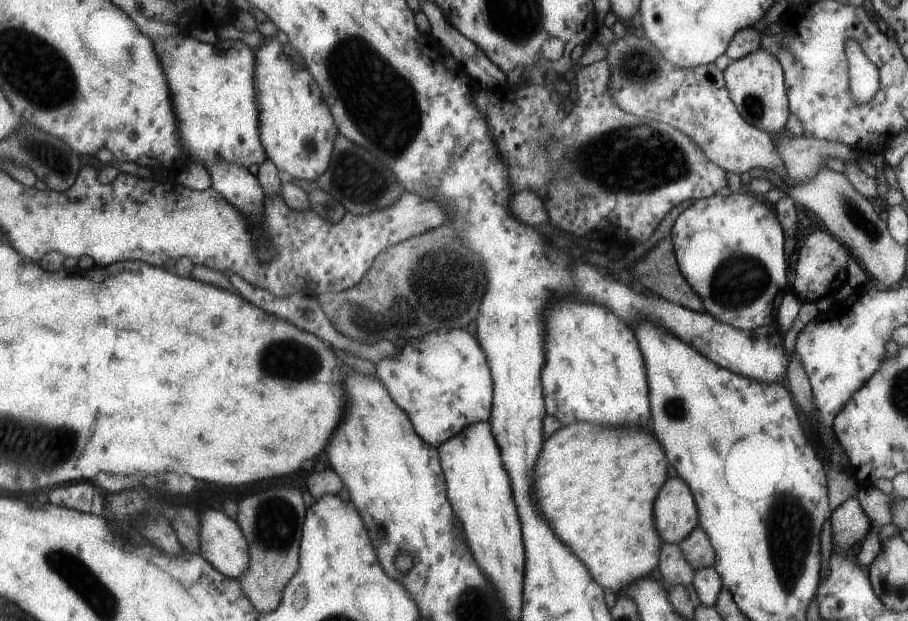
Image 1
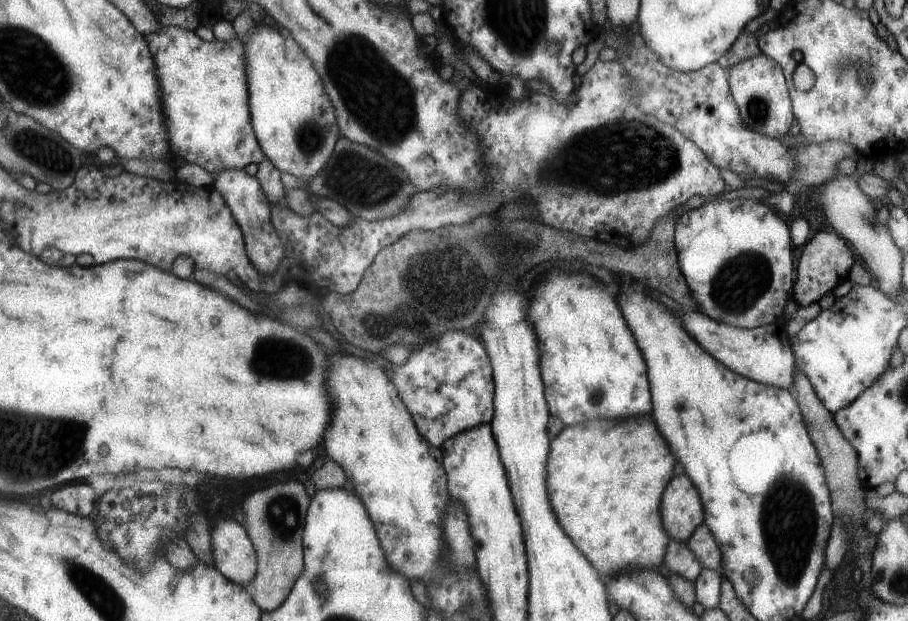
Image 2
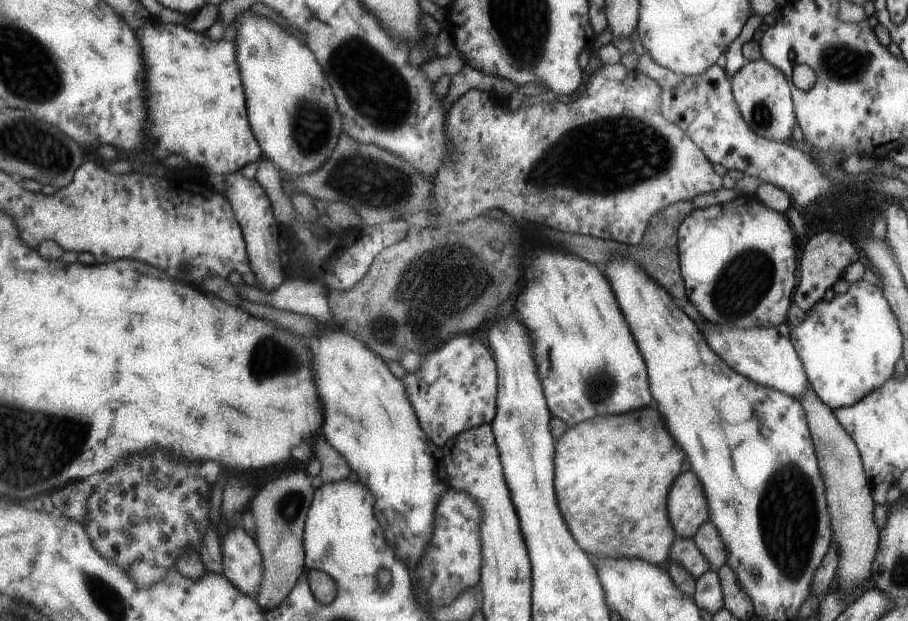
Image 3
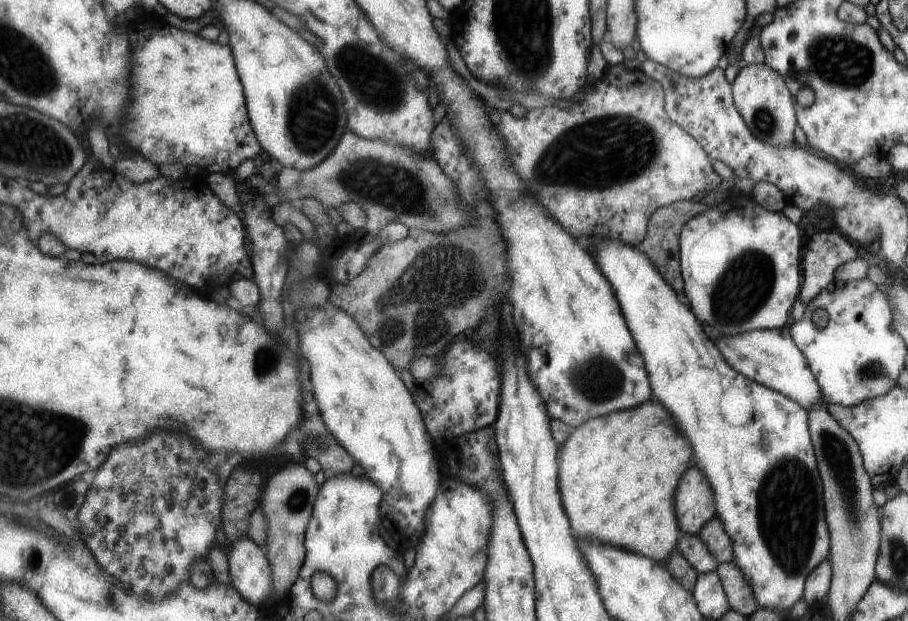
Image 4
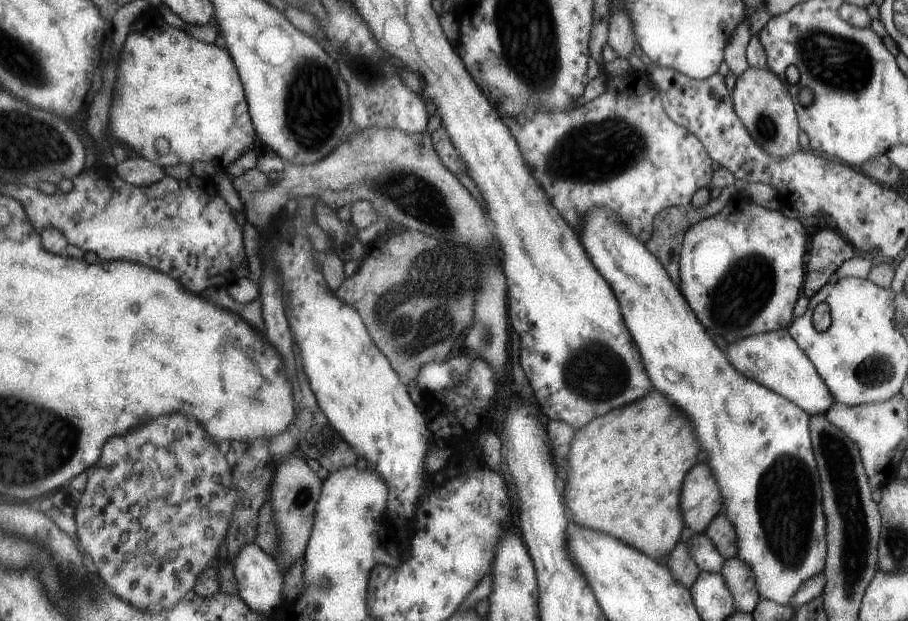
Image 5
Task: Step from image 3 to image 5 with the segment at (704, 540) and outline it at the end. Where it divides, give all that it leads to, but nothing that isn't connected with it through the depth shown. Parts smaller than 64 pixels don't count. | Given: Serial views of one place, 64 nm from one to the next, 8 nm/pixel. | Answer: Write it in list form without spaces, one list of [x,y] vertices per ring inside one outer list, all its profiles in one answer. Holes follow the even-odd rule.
[[[723,512],[708,525],[705,534],[714,542],[716,550],[722,554],[722,558],[734,558],[739,553],[739,538],[735,524]]]

